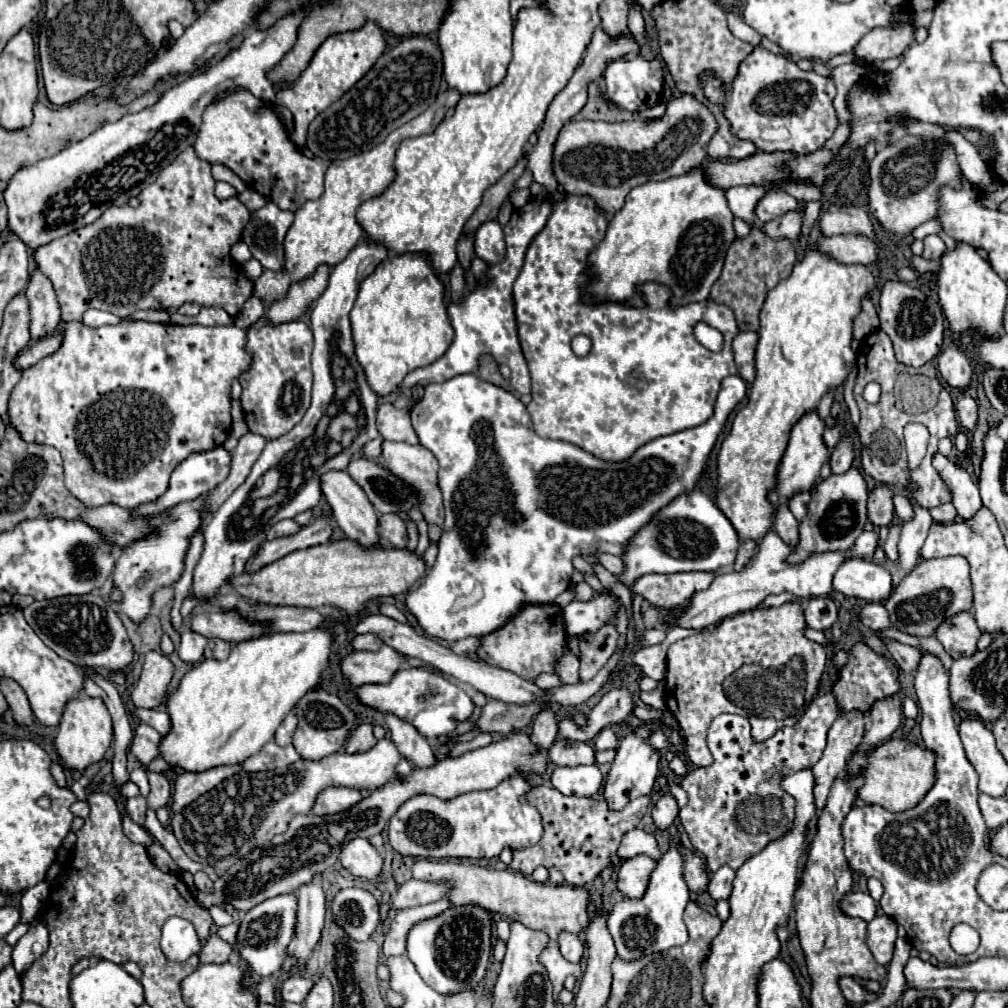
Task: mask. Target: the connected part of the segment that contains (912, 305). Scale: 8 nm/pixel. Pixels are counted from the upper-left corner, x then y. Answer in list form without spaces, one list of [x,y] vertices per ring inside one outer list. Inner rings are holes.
[[[894,280],[886,282],[880,298],[880,328],[890,336],[896,360],[900,364],[918,368],[930,362],[942,348],[942,332],[944,332],[944,314],[934,296],[924,292],[922,288],[914,288],[906,282]]]

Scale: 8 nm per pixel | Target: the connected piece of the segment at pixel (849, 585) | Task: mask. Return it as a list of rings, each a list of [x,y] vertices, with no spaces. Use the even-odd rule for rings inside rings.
[[[846,560],[836,576],[834,588],[844,596],[856,596],[866,602],[884,602],[892,594],[892,574],[872,560]]]

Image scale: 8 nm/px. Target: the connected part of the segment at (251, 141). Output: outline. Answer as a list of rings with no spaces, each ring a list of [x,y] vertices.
[[[236,90],[204,110],[194,150],[200,160],[228,166],[248,188],[290,212],[324,192],[324,172],[330,166],[328,160],[306,158],[284,132],[274,104],[256,98],[248,90]]]

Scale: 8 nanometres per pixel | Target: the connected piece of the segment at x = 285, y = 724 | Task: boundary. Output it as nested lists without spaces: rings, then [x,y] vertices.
[[[292,708],[286,718],[282,720],[282,724],[278,726],[276,730],[276,744],[280,746],[288,746],[292,742],[292,734],[296,732],[296,726],[298,726],[298,718],[296,718],[296,708]]]

